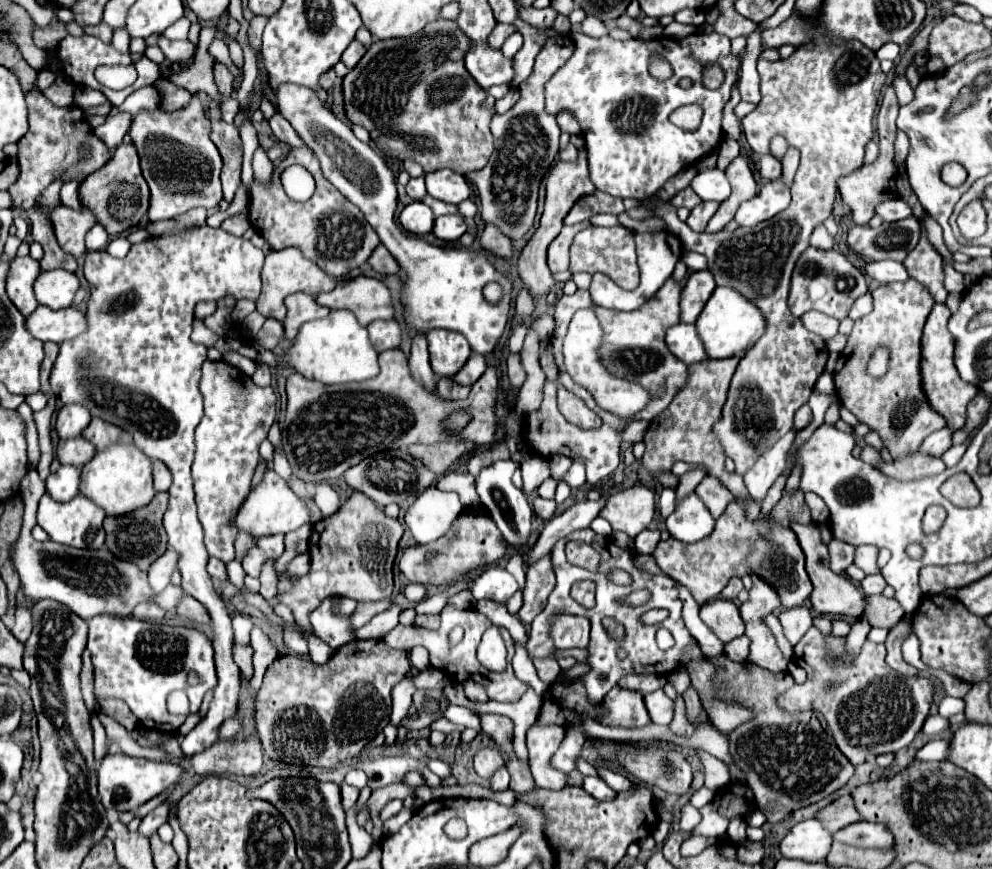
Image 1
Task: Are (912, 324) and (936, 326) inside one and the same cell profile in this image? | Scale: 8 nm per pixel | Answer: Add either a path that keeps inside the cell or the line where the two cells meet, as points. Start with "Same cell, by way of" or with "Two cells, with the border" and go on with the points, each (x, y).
Two cells, with the border (936, 303), (927, 318), (921, 338), (921, 380), (930, 406)

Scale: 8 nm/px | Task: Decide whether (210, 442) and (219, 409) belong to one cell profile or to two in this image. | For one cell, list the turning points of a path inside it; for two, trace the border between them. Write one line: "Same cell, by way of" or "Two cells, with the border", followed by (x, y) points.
Same cell, by way of (212, 426)

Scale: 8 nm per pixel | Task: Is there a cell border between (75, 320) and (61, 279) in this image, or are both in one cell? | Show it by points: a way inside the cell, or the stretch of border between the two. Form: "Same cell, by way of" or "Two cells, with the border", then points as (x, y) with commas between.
Two cells, with the border (40, 305), (48, 306), (53, 310), (62, 310), (65, 308), (73, 307)

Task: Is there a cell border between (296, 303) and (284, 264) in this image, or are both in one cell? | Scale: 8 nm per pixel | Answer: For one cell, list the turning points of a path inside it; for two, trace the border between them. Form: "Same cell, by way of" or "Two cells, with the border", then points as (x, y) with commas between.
Two cells, with the border (283, 323), (287, 313), (287, 307), (284, 303), (287, 296), (297, 292), (316, 295)

